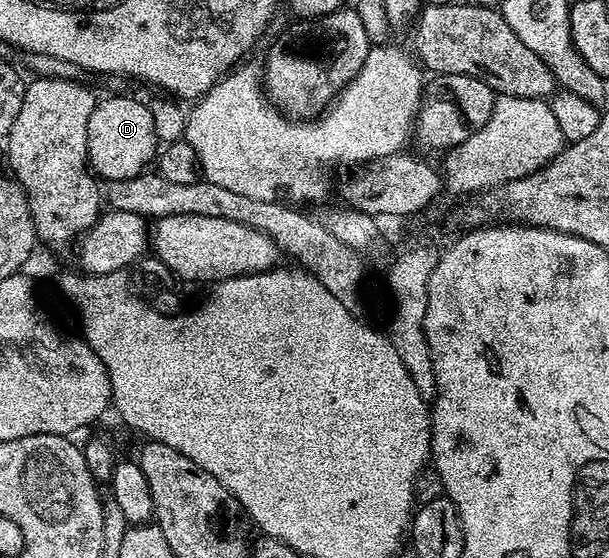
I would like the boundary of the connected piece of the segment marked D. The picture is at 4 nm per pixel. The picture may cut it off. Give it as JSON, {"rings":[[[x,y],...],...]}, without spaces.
{"rings":[[[106,98],[102,102],[101,99],[95,105],[92,116],[88,116],[88,152],[86,156],[91,171],[99,179],[110,182],[136,177],[155,161],[159,150],[160,141],[153,128],[152,112],[149,111],[145,101],[137,102],[134,98]]]}

